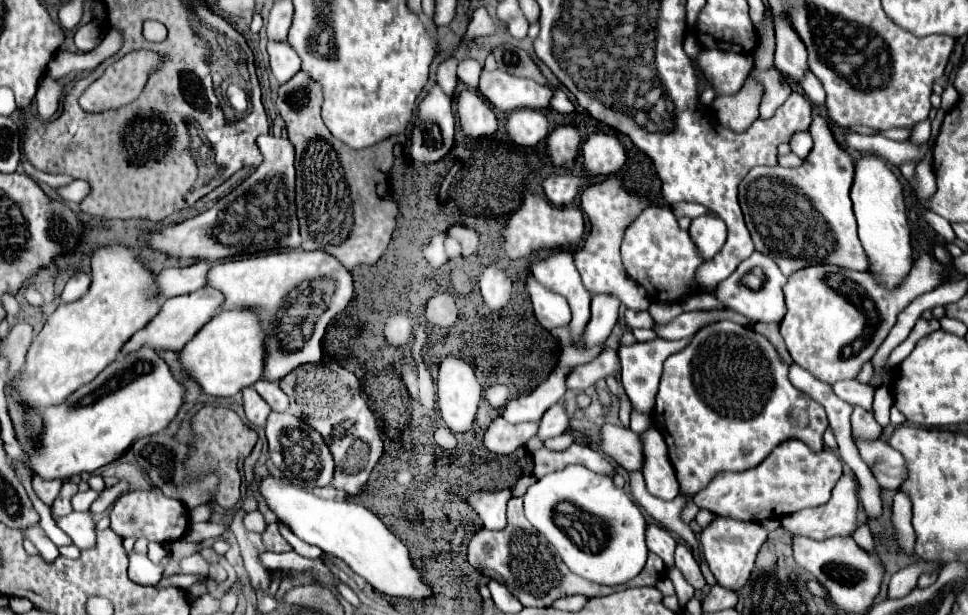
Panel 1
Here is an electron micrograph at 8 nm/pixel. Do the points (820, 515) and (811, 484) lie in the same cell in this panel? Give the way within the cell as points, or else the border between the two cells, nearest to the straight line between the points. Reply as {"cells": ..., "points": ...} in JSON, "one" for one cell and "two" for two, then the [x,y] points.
{"cells":"two","points":[[780,521],[789,516],[789,514],[794,514],[799,510],[826,504],[831,499],[833,488],[837,485],[839,478],[846,471]]}

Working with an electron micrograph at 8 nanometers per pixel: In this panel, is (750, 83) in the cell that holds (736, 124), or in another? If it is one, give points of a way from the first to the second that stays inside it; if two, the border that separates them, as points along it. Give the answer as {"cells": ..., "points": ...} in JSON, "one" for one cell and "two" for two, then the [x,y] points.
{"cells":"one","points":[[744,104]]}

